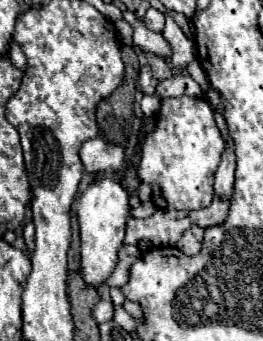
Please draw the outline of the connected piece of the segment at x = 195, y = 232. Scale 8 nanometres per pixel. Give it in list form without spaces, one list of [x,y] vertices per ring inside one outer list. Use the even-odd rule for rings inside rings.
[[[192,224],[192,226],[180,236],[180,240],[176,242],[176,246],[178,246],[184,254],[194,256],[194,254],[200,252],[200,248],[202,248],[202,240],[204,240],[204,228]]]

